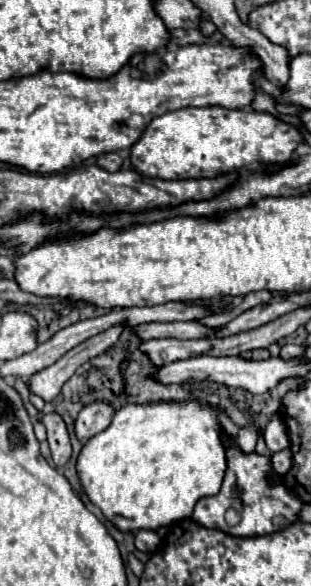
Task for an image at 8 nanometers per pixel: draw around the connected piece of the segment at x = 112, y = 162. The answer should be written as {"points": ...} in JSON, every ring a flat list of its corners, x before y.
{"points":[[109,152,109,154,103,154,103,156,97,158,97,164,99,164,101,168,105,168,105,170,111,170,111,172,119,170,121,162,123,162,123,160,121,160,121,156,119,156,117,152]]}

